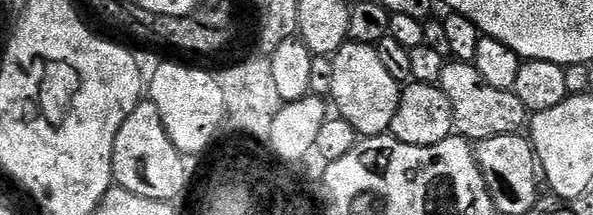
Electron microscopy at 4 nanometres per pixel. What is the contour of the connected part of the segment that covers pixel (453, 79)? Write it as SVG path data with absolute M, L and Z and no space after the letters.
M445 62L438 85L446 93L446 101L450 101L455 134L469 141L519 135L529 122L530 112L515 93L490 85L473 62Z

